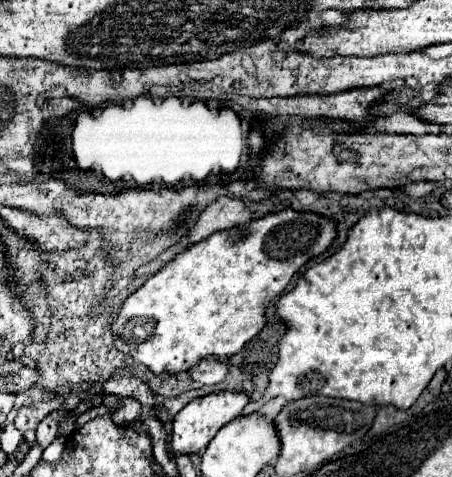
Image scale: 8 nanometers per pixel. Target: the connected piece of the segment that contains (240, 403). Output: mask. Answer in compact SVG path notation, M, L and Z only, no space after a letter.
M217 392L217 394L207 394L203 398L191 400L173 420L173 442L171 448L177 454L193 454L195 450L207 448L207 444L213 440L213 436L233 418L241 414L241 410L247 406L249 396L243 392Z

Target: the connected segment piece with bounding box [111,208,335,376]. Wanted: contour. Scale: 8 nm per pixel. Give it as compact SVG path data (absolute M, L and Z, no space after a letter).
M291 208L277 214L265 214L263 218L251 220L241 228L213 232L207 240L201 240L177 254L123 302L117 320L111 326L113 334L117 336L113 344L119 352L129 354L135 362L147 366L157 376L189 370L203 356L217 356L219 360L225 360L239 352L243 344L255 338L265 326L263 300L267 296L281 296L291 276L313 256L325 252L333 240L333 220L319 214L295 212Z

